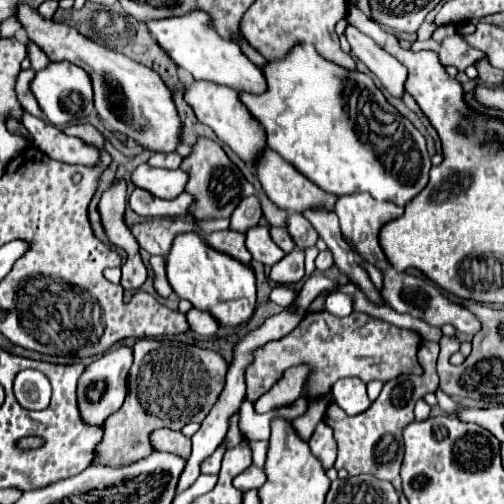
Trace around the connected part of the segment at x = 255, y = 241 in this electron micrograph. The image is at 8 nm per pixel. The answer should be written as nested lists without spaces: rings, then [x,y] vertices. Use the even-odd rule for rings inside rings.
[[[252,227],[246,233],[246,247],[252,253],[252,259],[264,263],[264,265],[274,265],[278,263],[286,253],[270,239],[270,231],[266,227]]]

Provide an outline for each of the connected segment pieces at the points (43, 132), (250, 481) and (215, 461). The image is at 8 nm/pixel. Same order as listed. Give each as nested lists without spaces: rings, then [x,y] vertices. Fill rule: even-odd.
[[[24,113],[22,125],[34,137],[34,145],[38,145],[42,153],[50,155],[50,159],[56,159],[56,161],[66,159],[68,163],[86,165],[86,167],[98,165],[102,159],[102,151],[98,151],[94,147],[86,147],[86,143],[82,139],[68,137],[52,123],[32,117],[30,113]]]
[[[252,465],[246,471],[242,471],[242,475],[236,475],[232,483],[236,489],[242,489],[242,491],[248,491],[252,487],[260,487],[264,483],[264,471]]]
[[[218,447],[214,453],[200,467],[201,474],[213,474],[218,475],[221,468],[222,459],[224,456],[224,447]]]

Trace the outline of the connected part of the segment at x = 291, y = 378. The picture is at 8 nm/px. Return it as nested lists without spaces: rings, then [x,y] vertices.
[[[294,367],[294,369],[288,369],[284,373],[284,377],[270,389],[270,393],[262,395],[256,403],[254,403],[254,409],[258,413],[266,413],[274,407],[280,407],[280,405],[288,405],[292,401],[296,401],[300,395],[302,395],[302,387],[304,387],[304,381],[306,381],[306,375],[308,375],[308,369],[306,367]]]

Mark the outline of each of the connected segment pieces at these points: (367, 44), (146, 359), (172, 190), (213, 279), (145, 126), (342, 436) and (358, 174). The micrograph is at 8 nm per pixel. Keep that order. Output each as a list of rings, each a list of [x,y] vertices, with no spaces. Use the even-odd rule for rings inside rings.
[[[348,25],[344,35],[352,47],[352,53],[380,79],[380,83],[394,95],[402,97],[404,81],[406,81],[406,67],[398,63],[392,55],[388,55],[380,45],[376,45],[370,37],[360,33],[356,27]]]
[[[138,339],[134,343],[134,363],[128,375],[128,395],[120,411],[110,415],[102,429],[104,437],[98,445],[98,459],[92,465],[124,467],[154,453],[150,433],[158,427],[180,431],[186,423],[202,423],[216,405],[230,363],[216,351],[200,349],[186,343],[161,343],[154,339]]]
[[[144,163],[132,173],[132,181],[160,199],[174,199],[184,193],[188,175],[182,169],[156,169]]]
[[[190,231],[174,237],[174,243],[166,255],[166,271],[174,293],[180,299],[190,301],[196,309],[212,313],[222,327],[236,327],[252,317],[256,303],[256,275],[252,267],[210,249],[198,233]]]
[[[20,5],[16,17],[26,29],[28,37],[48,55],[50,61],[70,61],[90,75],[94,85],[96,111],[108,127],[130,135],[140,145],[152,151],[172,153],[176,149],[180,137],[180,119],[172,95],[158,73],[86,39],[82,33],[74,31],[74,27],[66,23],[42,19],[38,11],[28,5]]]
[[[422,341],[420,343],[420,365],[424,369],[422,375],[400,375],[388,383],[384,383],[382,393],[378,399],[360,415],[346,415],[338,405],[330,405],[326,411],[326,425],[332,427],[334,439],[338,445],[338,459],[334,463],[334,469],[346,469],[348,475],[360,475],[370,473],[376,479],[390,481],[396,489],[400,489],[400,463],[404,455],[404,443],[402,443],[402,427],[406,427],[410,421],[414,421],[414,403],[422,399],[426,393],[434,393],[438,387],[438,375],[436,375],[436,357],[438,357],[438,343]]]
[[[296,45],[282,61],[268,63],[264,67],[264,75],[268,91],[262,95],[246,93],[240,97],[240,101],[264,125],[266,143],[270,145],[270,149],[292,163],[320,189],[338,197],[368,191],[378,201],[392,201],[404,207],[426,187],[432,163],[426,151],[424,137],[386,101],[382,91],[368,75],[360,71],[348,71],[338,67],[336,63],[326,61],[316,53],[312,45]],[[348,101],[358,101],[356,113],[348,111]]]

